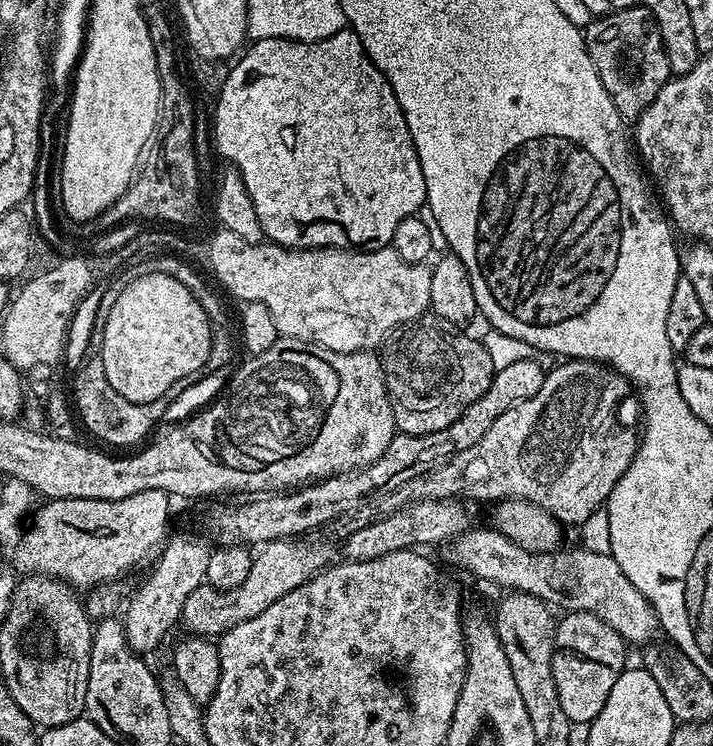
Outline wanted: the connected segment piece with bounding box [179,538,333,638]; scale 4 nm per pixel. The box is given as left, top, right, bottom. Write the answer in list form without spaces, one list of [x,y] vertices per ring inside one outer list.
[[[293,538],[290,540],[275,540],[263,545],[252,557],[252,569],[246,574],[246,582],[233,588],[215,588],[202,583],[182,606],[179,623],[184,624],[185,633],[205,638],[219,638],[229,632],[234,626],[246,622],[250,618],[258,618],[262,610],[267,610],[278,602],[278,598],[286,598],[290,590],[298,590],[307,580],[312,579],[317,572],[323,572],[333,559],[327,543],[307,544],[307,539]]]

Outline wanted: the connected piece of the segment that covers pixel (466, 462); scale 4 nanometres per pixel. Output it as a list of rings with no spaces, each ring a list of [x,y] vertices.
[[[565,359],[545,375],[542,390],[538,390],[534,398],[523,400],[521,404],[506,410],[506,414],[502,414],[502,418],[498,418],[498,422],[494,422],[486,434],[482,434],[482,442],[474,442],[470,450],[462,450],[462,454],[447,464],[418,478],[410,478],[410,482],[398,486],[398,490],[374,502],[366,502],[368,512],[356,512],[356,524],[370,526],[378,522],[378,518],[386,518],[414,502],[453,498],[465,502],[525,500],[546,510],[563,525],[584,524],[599,508],[601,511],[607,505],[614,486],[618,486],[618,478],[626,474],[636,456],[637,424],[642,408],[637,397],[628,396],[628,392],[630,393],[630,385],[627,378],[609,365],[600,364],[597,360]]]

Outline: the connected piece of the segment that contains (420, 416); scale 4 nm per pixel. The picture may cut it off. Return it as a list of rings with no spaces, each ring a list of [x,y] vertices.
[[[428,314],[423,318],[405,324],[396,329],[382,345],[379,353],[380,365],[384,371],[384,385],[390,398],[390,406],[394,414],[397,433],[405,436],[421,436],[434,434],[438,430],[446,430],[471,404],[478,402],[486,390],[490,390],[492,378],[497,368],[490,362],[490,354],[486,354],[483,343],[472,336],[463,336],[463,331],[452,326],[445,326],[436,317]]]

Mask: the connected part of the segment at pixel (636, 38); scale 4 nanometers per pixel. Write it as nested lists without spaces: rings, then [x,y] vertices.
[[[643,6],[627,8],[609,16],[597,16],[583,29],[584,44],[614,102],[625,121],[634,122],[658,98],[658,90],[670,79],[666,50],[658,30],[656,16]]]

